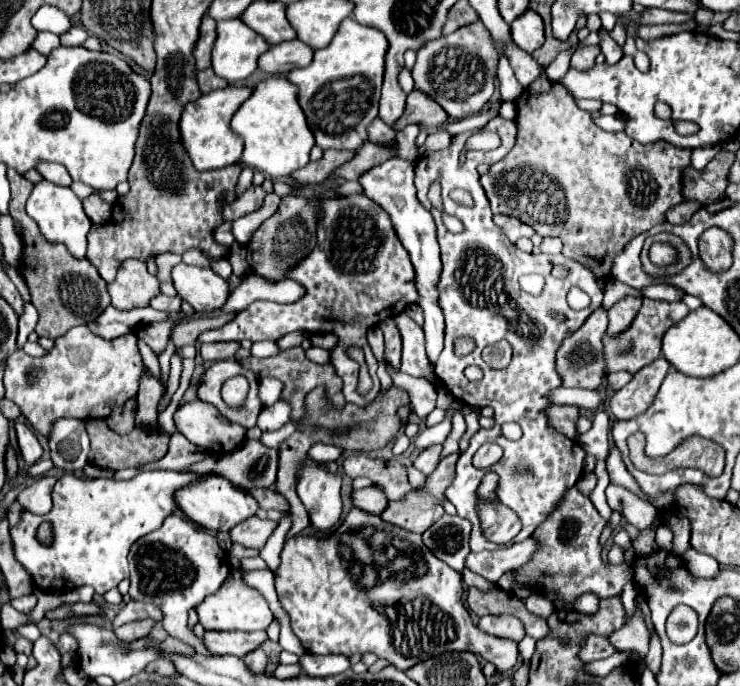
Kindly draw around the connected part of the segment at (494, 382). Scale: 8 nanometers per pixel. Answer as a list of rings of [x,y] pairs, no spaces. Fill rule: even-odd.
[[[496,116],[496,118],[492,118],[482,130],[492,130],[492,132],[496,132],[496,134],[500,134],[500,140],[502,140],[502,144],[496,148],[496,150],[466,150],[464,148],[464,144],[466,144],[466,140],[472,136],[472,132],[464,132],[464,134],[458,134],[458,136],[452,136],[452,142],[450,142],[450,146],[448,148],[444,148],[444,150],[438,150],[438,152],[432,152],[430,156],[424,156],[424,158],[420,158],[418,162],[416,162],[416,166],[414,166],[414,172],[416,172],[416,180],[414,180],[414,184],[416,184],[416,190],[418,190],[418,200],[422,202],[422,206],[424,208],[428,208],[430,212],[432,212],[432,216],[434,216],[434,222],[436,222],[436,226],[438,226],[438,242],[440,242],[440,258],[442,258],[442,274],[440,274],[440,284],[438,284],[438,288],[440,288],[440,308],[442,308],[442,312],[444,312],[444,318],[446,318],[446,342],[444,342],[444,350],[442,350],[442,354],[440,354],[440,360],[438,360],[438,366],[436,366],[436,376],[446,384],[446,388],[452,396],[457,400],[464,402],[470,406],[476,406],[478,408],[484,408],[486,406],[490,406],[494,408],[494,420],[496,420],[496,426],[492,428],[492,430],[480,430],[472,440],[470,440],[470,446],[468,446],[468,450],[466,452],[462,452],[460,454],[460,458],[458,458],[458,464],[456,464],[456,478],[454,478],[454,482],[448,486],[448,490],[446,490],[446,500],[450,500],[454,506],[456,506],[456,510],[458,510],[458,516],[462,516],[462,518],[468,518],[470,522],[472,522],[472,534],[470,534],[470,548],[472,548],[472,552],[482,552],[482,550],[496,550],[498,546],[496,544],[492,544],[490,540],[484,540],[484,532],[480,527],[480,521],[478,514],[476,512],[476,504],[478,502],[478,494],[477,488],[482,480],[482,474],[484,472],[488,472],[488,470],[492,470],[492,472],[496,472],[498,476],[500,476],[500,480],[498,480],[498,488],[496,488],[496,498],[502,502],[502,504],[506,504],[508,508],[512,508],[518,516],[520,516],[520,522],[522,522],[522,530],[520,530],[520,534],[514,538],[514,542],[522,542],[522,540],[526,540],[532,532],[534,532],[534,528],[552,512],[552,508],[562,500],[562,496],[564,496],[564,492],[568,490],[568,488],[572,488],[574,484],[576,484],[576,480],[578,480],[578,476],[580,476],[580,472],[582,472],[582,462],[584,462],[584,456],[586,456],[586,452],[584,452],[584,448],[582,446],[578,446],[578,442],[574,442],[574,440],[570,440],[570,438],[566,438],[564,434],[558,434],[558,432],[554,432],[548,424],[546,424],[546,416],[542,414],[542,410],[548,406],[548,400],[546,400],[546,394],[552,390],[552,388],[556,388],[556,386],[560,386],[560,376],[556,374],[556,370],[554,370],[554,354],[556,354],[556,350],[558,350],[558,346],[560,346],[560,342],[564,340],[564,338],[568,338],[568,336],[572,336],[582,324],[584,324],[584,320],[590,316],[590,312],[594,312],[596,308],[600,308],[602,306],[602,298],[604,298],[604,292],[602,292],[602,288],[600,288],[600,282],[596,280],[596,276],[592,276],[592,272],[588,272],[588,268],[586,266],[582,266],[582,264],[576,264],[576,262],[572,262],[571,259],[566,258],[563,254],[556,255],[548,255],[544,253],[535,254],[538,255],[538,261],[536,266],[536,259],[532,257],[532,254],[526,254],[526,252],[522,252],[522,250],[518,250],[506,236],[504,236],[504,232],[492,222],[492,212],[490,212],[490,204],[488,204],[488,198],[486,198],[486,194],[484,194],[484,188],[480,186],[480,180],[478,180],[478,172],[476,172],[476,166],[480,164],[480,162],[496,162],[496,160],[500,160],[500,158],[504,158],[510,150],[512,150],[512,146],[516,144],[516,126],[514,126],[514,120],[504,120],[502,116]],[[434,180],[440,180],[440,184],[442,184],[442,210],[446,212],[446,214],[450,214],[450,216],[456,216],[462,224],[464,224],[464,232],[462,234],[452,234],[452,232],[448,232],[446,230],[446,226],[442,224],[442,212],[440,210],[436,210],[436,208],[432,208],[432,204],[430,204],[430,200],[428,200],[428,188],[430,188],[430,184],[434,182]],[[454,188],[464,188],[464,190],[468,190],[470,194],[472,194],[472,200],[474,200],[474,204],[468,208],[468,206],[462,206],[462,204],[458,204],[458,202],[454,202],[452,198],[450,198],[450,194],[448,194],[448,190],[454,190]],[[554,264],[566,264],[566,266],[570,266],[570,276],[566,278],[566,280],[558,280],[558,278],[554,278],[552,274],[550,274],[550,270],[552,270],[552,266]],[[532,272],[536,272],[536,274],[542,274],[544,278],[546,278],[546,286],[544,286],[544,292],[540,294],[540,296],[532,296],[532,294],[526,294],[522,288],[520,288],[520,284],[518,284],[518,278],[522,276],[522,274],[532,274]],[[572,286],[580,286],[580,290],[584,290],[588,296],[590,296],[590,306],[588,308],[584,308],[584,310],[580,310],[580,312],[576,312],[576,310],[572,310],[570,306],[568,306],[568,302],[566,302],[566,294],[568,294],[568,290],[572,288]],[[552,310],[562,310],[564,314],[566,314],[566,320],[564,322],[556,322],[554,318],[550,318],[550,312]],[[458,334],[462,334],[462,336],[470,336],[470,338],[476,338],[476,348],[470,352],[470,354],[466,354],[466,356],[458,356],[456,352],[450,352],[450,336],[458,336]],[[498,340],[508,340],[510,342],[510,346],[512,346],[512,350],[514,350],[514,354],[512,354],[512,362],[510,362],[510,366],[506,366],[504,370],[494,370],[494,368],[490,368],[482,358],[480,358],[480,352],[482,352],[482,348],[486,346],[486,344],[490,344],[490,342],[498,342]],[[468,364],[476,364],[476,366],[480,366],[482,368],[482,372],[484,372],[484,378],[482,380],[478,380],[478,382],[470,382],[470,380],[466,380],[466,376],[464,376],[464,368],[468,366]],[[508,422],[516,422],[520,428],[522,428],[522,438],[520,440],[508,440],[504,434],[502,434],[502,424],[508,424]],[[486,442],[492,442],[492,444],[498,444],[498,446],[502,446],[502,450],[504,450],[504,456],[500,458],[500,462],[496,462],[492,468],[488,468],[488,470],[478,470],[478,468],[474,468],[472,466],[472,456],[474,456],[474,450],[478,450],[482,444],[486,444]]]

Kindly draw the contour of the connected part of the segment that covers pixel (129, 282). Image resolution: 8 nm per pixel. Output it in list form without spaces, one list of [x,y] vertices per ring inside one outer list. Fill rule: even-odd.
[[[126,260],[118,270],[116,280],[108,284],[108,294],[114,308],[132,310],[138,306],[148,306],[150,300],[160,294],[160,286],[158,280],[148,274],[144,262]]]

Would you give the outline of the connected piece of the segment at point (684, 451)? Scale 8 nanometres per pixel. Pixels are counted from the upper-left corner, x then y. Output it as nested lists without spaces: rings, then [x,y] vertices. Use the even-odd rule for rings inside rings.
[[[636,432],[628,438],[630,460],[638,470],[661,475],[679,468],[696,468],[708,476],[719,476],[724,470],[724,448],[702,436],[685,439],[670,454],[652,459],[644,453],[646,436]]]

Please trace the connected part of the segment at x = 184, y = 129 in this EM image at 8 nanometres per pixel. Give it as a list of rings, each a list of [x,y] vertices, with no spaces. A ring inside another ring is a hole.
[[[224,88],[202,94],[198,100],[188,102],[180,118],[180,140],[196,170],[216,170],[236,164],[242,154],[242,140],[230,130],[230,118],[240,104],[250,96],[250,88]]]

